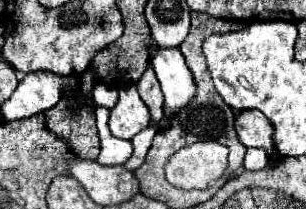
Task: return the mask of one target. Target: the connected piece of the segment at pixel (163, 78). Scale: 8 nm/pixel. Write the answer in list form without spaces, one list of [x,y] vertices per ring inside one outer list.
[[[159,49],[153,57],[153,69],[161,83],[161,91],[165,95],[163,103],[163,119],[157,123],[157,131],[163,131],[171,123],[171,115],[177,115],[191,99],[195,97],[195,79],[191,75],[191,69],[187,67],[181,51],[175,49]]]

